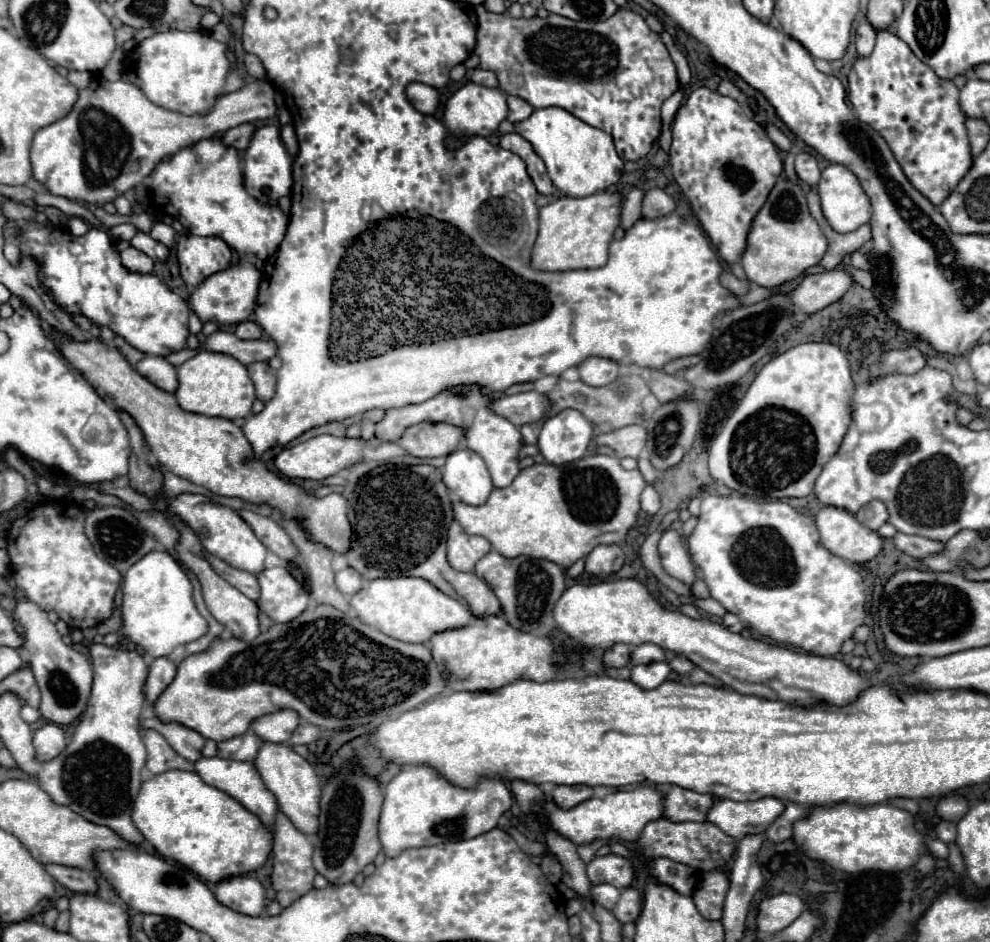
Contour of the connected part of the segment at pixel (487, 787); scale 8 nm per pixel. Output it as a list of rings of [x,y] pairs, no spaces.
[[[409,765],[385,785],[379,839],[387,857],[395,857],[409,847],[473,839],[489,829],[495,829],[499,817],[511,809],[511,803],[511,791],[501,779],[481,777],[477,787],[463,789],[449,783],[429,765]]]

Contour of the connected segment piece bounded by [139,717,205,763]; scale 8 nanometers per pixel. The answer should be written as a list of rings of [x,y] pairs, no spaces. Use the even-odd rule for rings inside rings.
[[[157,717],[145,719],[139,725],[145,729],[153,727],[155,731],[159,731],[167,739],[167,743],[173,747],[173,751],[177,755],[185,757],[187,761],[195,763],[201,757],[201,749],[205,745],[205,739],[199,733],[195,733],[195,731],[191,731],[179,723],[161,723]]]

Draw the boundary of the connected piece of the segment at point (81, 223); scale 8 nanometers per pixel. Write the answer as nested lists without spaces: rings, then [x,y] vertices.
[[[72,217],[68,221],[68,229],[74,236],[82,236],[88,231],[89,226],[85,220]]]

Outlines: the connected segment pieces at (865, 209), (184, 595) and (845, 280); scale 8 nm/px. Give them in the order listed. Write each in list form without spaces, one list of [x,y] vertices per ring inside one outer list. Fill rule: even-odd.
[[[829,165],[821,173],[821,181],[817,185],[821,209],[825,213],[825,219],[837,233],[851,233],[853,229],[859,229],[861,225],[869,223],[871,219],[871,201],[867,193],[861,189],[857,177],[845,167],[845,165]]]
[[[151,551],[141,561],[137,561],[137,565],[133,565],[125,573],[121,593],[123,593],[123,607],[121,607],[123,629],[121,631],[131,643],[139,645],[153,659],[169,655],[175,647],[191,643],[207,631],[207,621],[199,615],[199,611],[195,607],[195,601],[193,601],[191,581],[185,575],[185,571],[181,569],[181,565],[167,551]]]
[[[841,269],[825,271],[821,275],[807,275],[789,293],[789,299],[793,301],[793,305],[797,305],[799,311],[813,315],[813,313],[821,311],[823,307],[841,299],[851,283],[853,283],[853,279]]]

